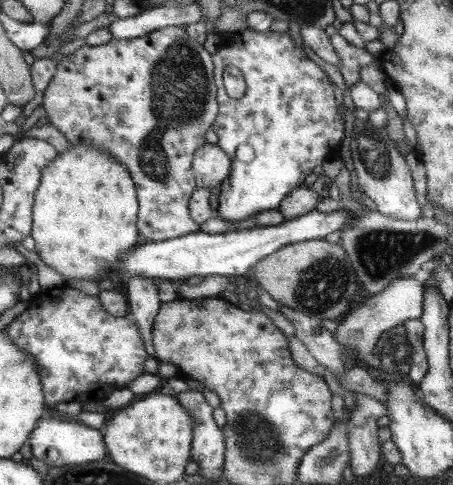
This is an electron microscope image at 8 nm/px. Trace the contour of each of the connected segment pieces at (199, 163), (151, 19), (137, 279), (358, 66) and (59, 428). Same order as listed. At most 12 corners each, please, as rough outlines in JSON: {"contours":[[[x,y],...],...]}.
{"contours":[[[217,144],[195,150],[191,169],[210,190],[226,180],[231,160]],[[176,1],[120,18],[115,42],[146,33],[205,22],[196,4]],[[142,275],[128,280],[131,311],[149,354],[151,332],[163,301],[158,280]],[[330,37],[348,87],[361,81],[360,70],[379,61],[366,49]],[[44,416],[32,433],[38,462],[106,458],[102,429]]]}

